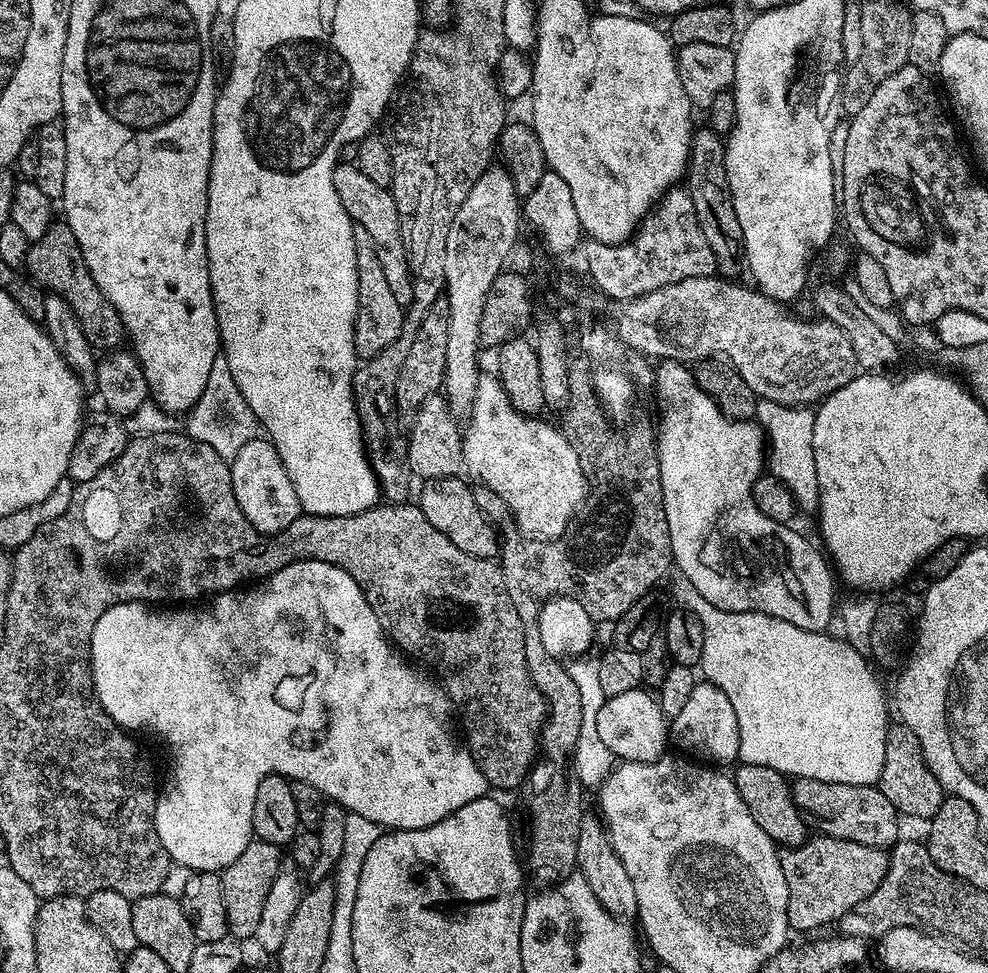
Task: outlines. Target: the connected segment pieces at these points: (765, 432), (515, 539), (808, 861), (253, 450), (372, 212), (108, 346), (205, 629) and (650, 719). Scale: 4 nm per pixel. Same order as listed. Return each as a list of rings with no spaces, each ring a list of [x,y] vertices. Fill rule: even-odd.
[[[757,399],[756,401],[756,415],[754,417],[755,423],[759,424],[760,431],[766,441],[766,468],[771,475],[776,476],[778,482],[782,482],[786,486],[786,490],[793,496],[797,509],[801,513],[812,512],[815,513],[820,506],[820,491],[818,490],[818,466],[814,466],[814,418],[816,417],[815,411],[811,407],[805,406],[803,408],[795,408],[794,406],[786,406],[778,402],[770,400]]]
[[[586,493],[574,510],[570,523],[563,535],[558,539],[539,540],[536,537],[527,537],[514,526],[510,530],[502,532],[498,544],[498,563],[503,572],[503,581],[506,584],[506,592],[510,595],[510,602],[519,616],[523,626],[523,646],[526,654],[526,666],[534,686],[548,704],[548,715],[544,727],[540,729],[540,743],[538,752],[542,757],[537,759],[528,771],[528,777],[522,785],[524,792],[524,808],[528,811],[528,860],[526,856],[526,872],[537,885],[537,889],[551,888],[553,884],[560,884],[566,877],[577,871],[576,859],[578,858],[578,842],[580,841],[580,827],[586,815],[584,809],[584,793],[580,780],[573,773],[570,767],[570,757],[573,755],[573,748],[578,742],[579,727],[582,726],[582,706],[579,702],[578,687],[574,679],[568,673],[567,667],[559,659],[550,654],[549,650],[542,644],[542,637],[539,630],[539,618],[537,616],[538,604],[543,603],[541,596],[532,596],[536,592],[536,584],[532,584],[532,560],[540,560],[544,556],[544,548],[556,548],[556,544],[568,544],[568,536],[572,536],[572,548],[576,548],[576,540],[584,540],[584,516],[592,512],[592,498]]]
[[[816,834],[808,838],[799,848],[789,848],[781,855],[780,865],[786,874],[788,887],[788,927],[793,933],[812,932],[831,920],[840,922],[843,916],[854,909],[864,898],[873,894],[878,882],[886,878],[889,853],[883,848],[862,846],[858,842],[846,842],[842,838],[834,838]]]
[[[257,438],[246,442],[246,446],[242,446],[242,450],[238,450],[238,454],[230,461],[230,467],[234,498],[238,498],[242,514],[246,514],[246,518],[260,532],[281,532],[301,516],[302,509],[294,482],[290,482],[290,474],[286,466],[282,466],[282,458],[278,458],[278,450],[271,440]]]
[[[356,162],[337,163],[334,170],[334,190],[342,206],[346,206],[346,214],[353,224],[362,226],[374,241],[374,250],[378,254],[378,263],[382,266],[382,274],[386,274],[386,282],[390,286],[394,298],[401,306],[412,303],[412,275],[408,269],[408,255],[402,242],[402,226],[398,218],[398,206],[394,202],[388,188],[377,183],[364,174]]]
[[[53,222],[46,230],[46,234],[42,234],[42,238],[29,247],[26,272],[51,295],[60,296],[66,302],[70,302],[70,310],[74,310],[82,326],[82,334],[86,334],[93,349],[116,350],[123,345],[120,343],[123,341],[125,343],[126,333],[122,318],[118,310],[114,310],[110,298],[106,298],[106,294],[98,290],[98,282],[90,278],[86,258],[82,258],[82,250],[74,238],[74,230],[70,230],[68,224]]]
[[[296,560],[268,577],[259,587],[248,586],[243,590],[216,594],[210,602],[212,605],[205,612],[157,612],[154,609],[157,607],[144,602],[115,604],[106,610],[106,614],[102,614],[102,618],[98,618],[98,626],[94,626],[92,635],[92,687],[104,713],[129,733],[153,732],[161,736],[172,751],[172,776],[176,779],[176,792],[157,799],[156,829],[173,864],[186,866],[192,872],[219,873],[229,868],[254,838],[254,794],[258,794],[258,782],[267,776],[306,782],[329,801],[341,804],[345,812],[362,814],[362,818],[378,822],[381,829],[398,832],[434,826],[434,822],[442,822],[442,818],[454,814],[454,810],[466,806],[466,802],[474,802],[489,791],[487,778],[482,770],[478,770],[478,762],[474,762],[458,735],[454,723],[454,705],[448,693],[431,675],[423,676],[418,669],[407,664],[409,661],[403,655],[394,651],[394,645],[385,636],[370,602],[366,602],[366,594],[358,582],[346,574],[346,570],[325,560]]]
[[[643,687],[626,690],[626,694],[614,694],[607,697],[600,709],[597,722],[599,737],[603,745],[610,750],[615,759],[629,764],[654,762],[665,755],[666,746],[670,744],[670,724],[664,711],[660,708],[659,699]]]

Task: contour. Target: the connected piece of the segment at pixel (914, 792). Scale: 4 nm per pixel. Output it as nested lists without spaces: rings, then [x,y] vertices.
[[[895,723],[886,734],[886,758],[882,758],[878,786],[882,794],[890,798],[891,804],[896,807],[901,817],[913,816],[921,822],[927,822],[934,814],[938,814],[938,806],[942,806],[946,795],[922,754],[922,742],[918,742],[914,730],[910,730],[910,726],[898,726]]]

